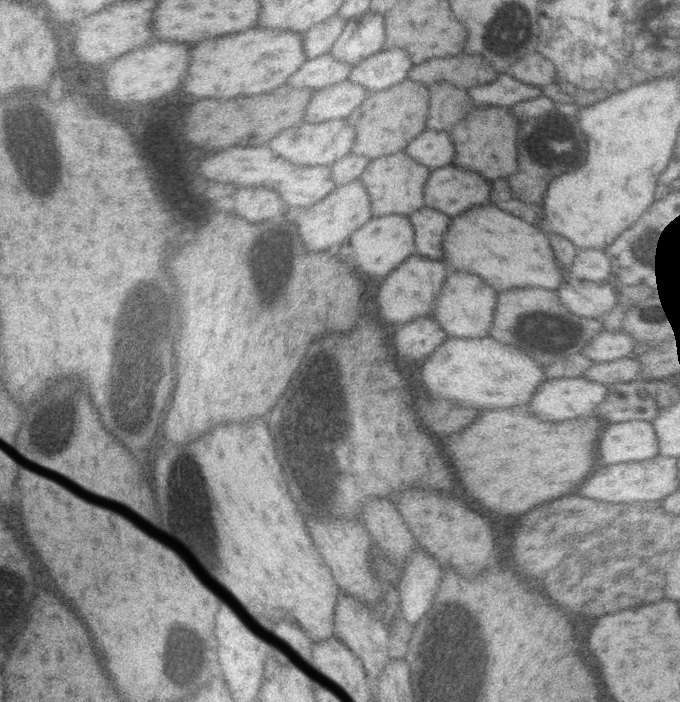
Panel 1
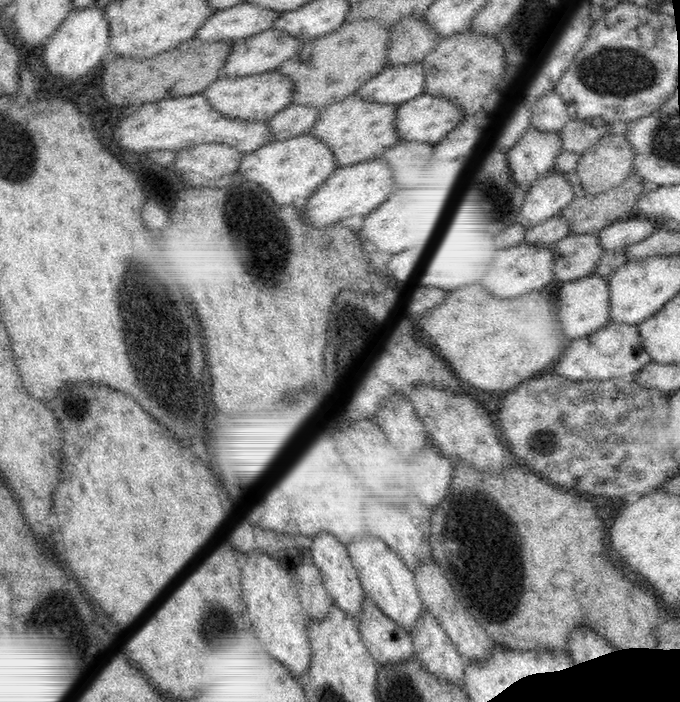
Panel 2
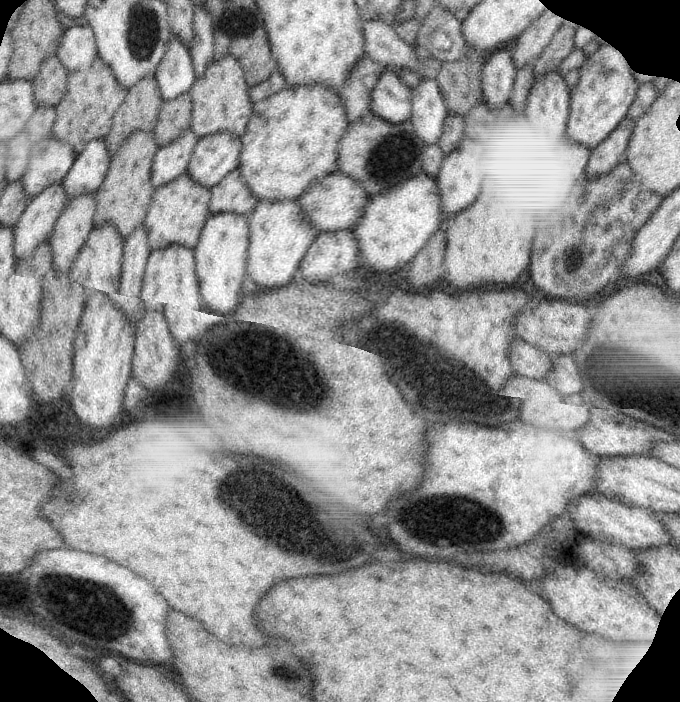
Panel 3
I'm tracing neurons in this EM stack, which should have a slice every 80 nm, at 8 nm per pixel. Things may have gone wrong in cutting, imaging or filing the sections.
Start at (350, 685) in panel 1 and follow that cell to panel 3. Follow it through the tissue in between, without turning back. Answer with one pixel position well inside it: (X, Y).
(654, 483)

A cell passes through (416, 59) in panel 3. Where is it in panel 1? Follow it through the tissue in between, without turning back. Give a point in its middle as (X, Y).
(592, 266)

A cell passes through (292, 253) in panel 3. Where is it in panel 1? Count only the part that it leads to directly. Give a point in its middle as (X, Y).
(413, 287)

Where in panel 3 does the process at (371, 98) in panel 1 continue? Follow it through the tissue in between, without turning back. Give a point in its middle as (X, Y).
(124, 197)

